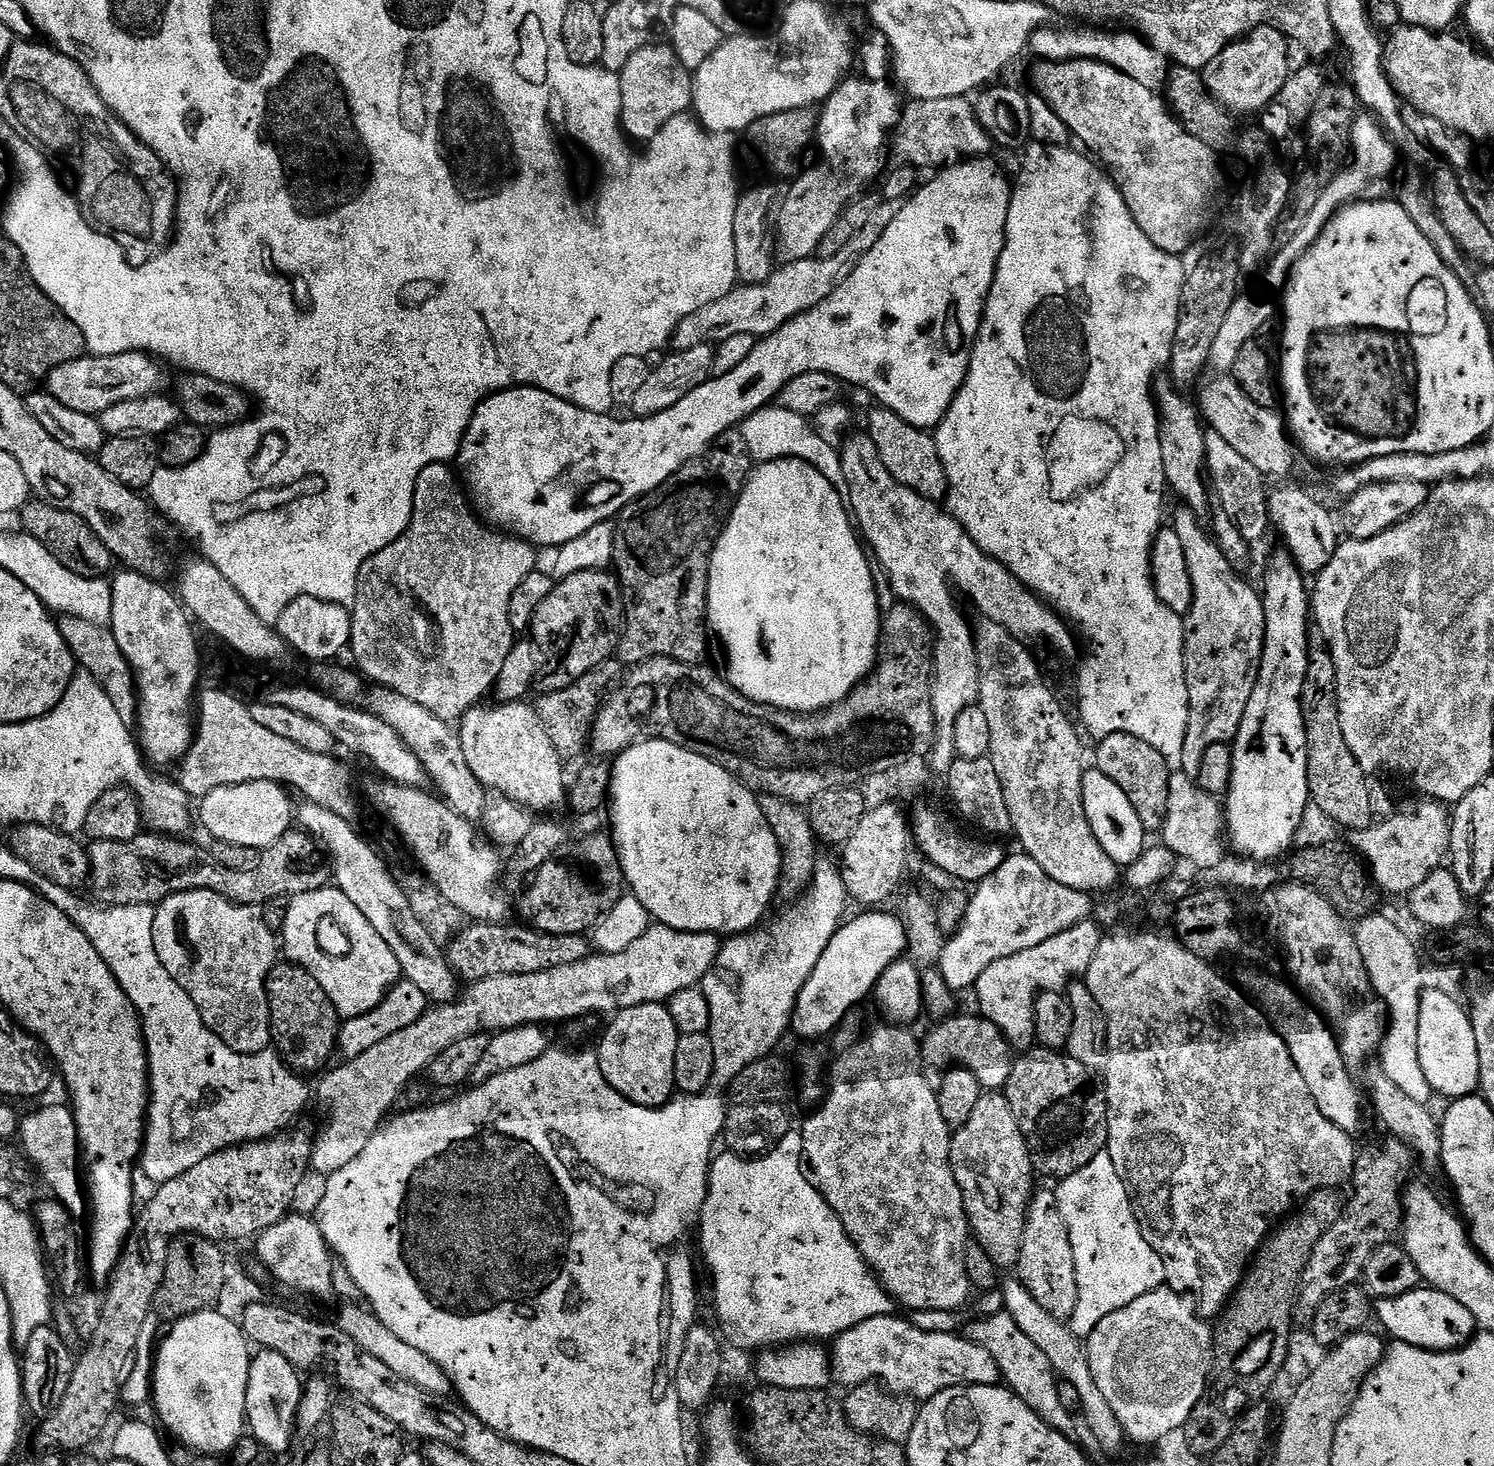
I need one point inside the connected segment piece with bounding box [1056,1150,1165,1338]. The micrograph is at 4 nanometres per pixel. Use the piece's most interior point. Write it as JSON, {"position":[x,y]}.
{"position":[1114,1264]}

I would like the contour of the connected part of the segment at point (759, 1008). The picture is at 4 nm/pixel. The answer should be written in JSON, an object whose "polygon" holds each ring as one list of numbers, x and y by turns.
{"polygon":[[819,859,815,874,807,890,795,901,790,910,786,911,768,930,754,930,750,933,737,933,729,937,722,945,715,966,704,976,700,989,708,999,710,1010,710,1025,708,1034,714,1046,714,1074,711,1087,707,1092,683,1093,684,1103,701,1105,710,1117,708,1125,714,1130,722,1124,724,1105,721,1096,715,1088,727,1089,733,1080,740,1076,746,1066,754,1061,769,1057,780,1042,782,1036,791,1029,793,1012,801,991,805,988,814,967,829,945,843,921,843,914,848,903,844,877,839,865,830,860]]}

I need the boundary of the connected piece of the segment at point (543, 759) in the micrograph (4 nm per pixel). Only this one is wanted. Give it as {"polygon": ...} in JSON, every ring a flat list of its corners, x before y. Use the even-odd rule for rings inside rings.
{"polygon":[[528,702,511,704,497,703,494,708,477,706,465,712,462,723,459,725,462,748,471,770,484,784,485,789,501,792,513,800,513,805,523,806,533,813,544,812,548,804,560,804,566,800,566,786,564,790,564,764,560,761,560,752,557,741,553,740,552,733,544,727,540,713]]}

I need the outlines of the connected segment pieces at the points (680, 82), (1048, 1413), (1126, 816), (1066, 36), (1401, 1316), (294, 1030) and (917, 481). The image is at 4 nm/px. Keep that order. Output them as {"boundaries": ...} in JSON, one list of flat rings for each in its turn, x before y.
{"boundaries":[[[667,43,640,46,626,62,619,77,622,90,620,118,625,133,633,141,653,140,674,117,685,115,692,108,693,73]],[[1005,1310,998,1314,976,1320,960,1330,964,1340,982,1346,999,1367,1000,1375,1005,1385,1015,1393,1024,1404,1032,1410,1048,1427,1068,1439,1075,1439,1078,1432,1078,1424,1072,1418,1071,1409,1066,1407,1060,1394,1060,1382,1057,1372,1048,1360,1048,1357,1034,1342,1020,1331,1015,1324,1014,1318]],[[1092,766,1084,774,1084,809,1086,818,1090,822,1090,830,1094,830,1094,838,1110,854,1115,864,1129,866,1138,859,1146,849,1144,842,1144,824,1140,821,1141,809,1132,803,1132,798,1114,782,1101,772,1099,768]],[[1049,30,1036,33,1030,41,1032,50,1038,54,1037,57,1051,60,1062,59,1093,59,1100,60,1103,64,1114,65,1118,70,1122,70,1124,74,1130,75,1136,82,1141,82,1142,86,1147,86,1150,89,1161,91,1166,85,1170,73,1170,61,1168,57,1162,55,1158,49,1149,44,1146,40,1142,39,1137,33,1128,31,1120,32,1116,36,1106,32,1086,32,1072,34,1070,32,1048,32]],[[1419,1286,1401,1296,1384,1298,1375,1305,1374,1316,1393,1341,1425,1348,1431,1352,1454,1352,1463,1348,1478,1332,1474,1314,1458,1298,1431,1286]],[[299,966,285,967,273,968,267,981,271,1043,288,1068,300,1074,323,1073,333,1063,332,1055,338,1052,341,1013,310,971]],[[885,411,882,414,871,422,869,429,879,447,883,464,887,466,895,479,915,490,920,496,937,502,943,501,942,498,947,497,950,489,935,437,928,434,923,435,919,429,905,423,896,413]]]}

